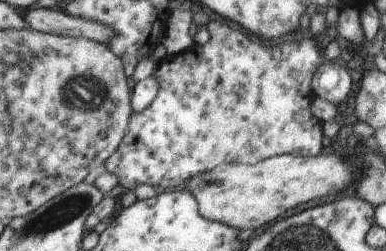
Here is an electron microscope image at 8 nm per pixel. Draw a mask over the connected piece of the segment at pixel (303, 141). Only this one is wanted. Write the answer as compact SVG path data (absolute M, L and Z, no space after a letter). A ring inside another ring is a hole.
M221 21L208 24L210 39L205 45L193 44L191 49L163 58L153 75L159 81L155 99L141 113L131 112L127 133L117 151L107 158L105 167L125 189L135 192L139 185L171 190L203 172L220 165L256 164L283 154L315 157L323 151L323 123L311 113L314 100L311 81L325 60L319 48L320 37L297 36L295 41L279 45L263 45L251 41L247 32L234 29Z

